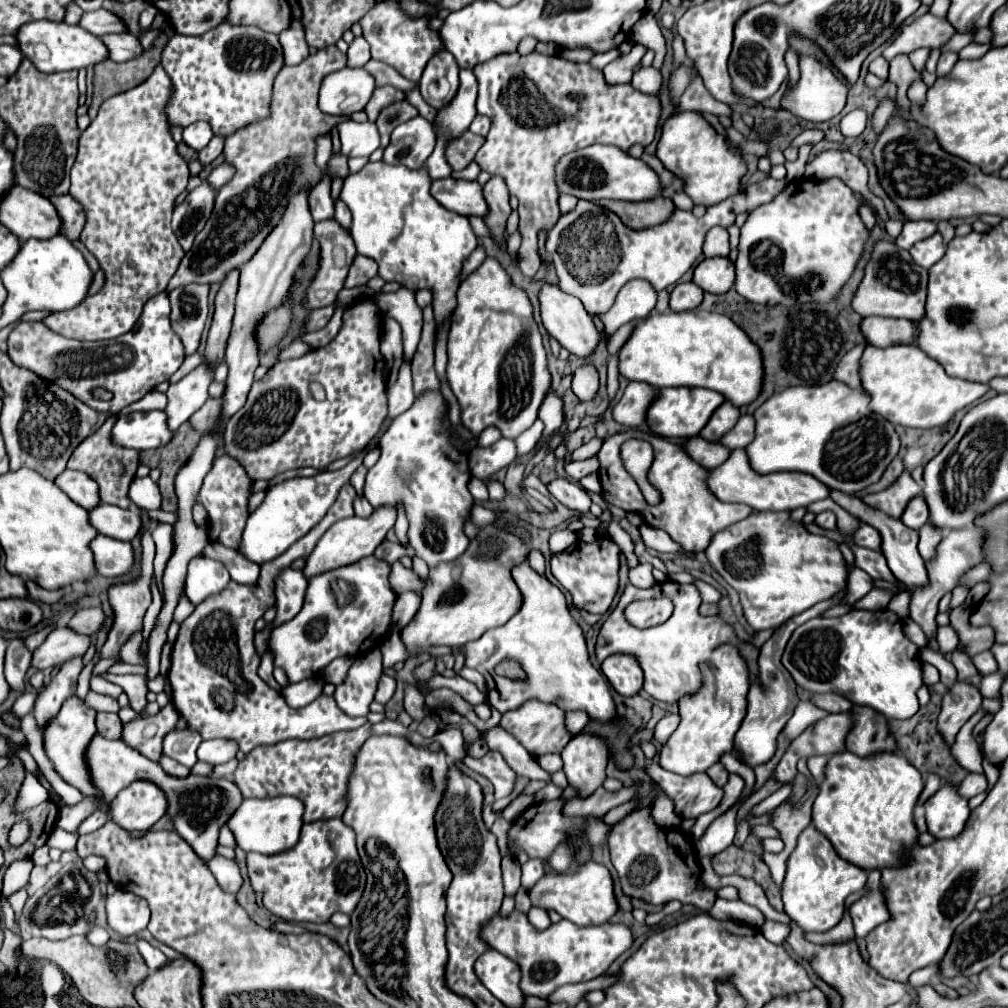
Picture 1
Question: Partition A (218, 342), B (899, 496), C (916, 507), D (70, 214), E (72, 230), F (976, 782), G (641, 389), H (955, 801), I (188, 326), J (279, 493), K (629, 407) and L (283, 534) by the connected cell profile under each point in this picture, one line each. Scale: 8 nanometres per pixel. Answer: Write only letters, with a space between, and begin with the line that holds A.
A
B
C
D E
F
G K
H
I
J L

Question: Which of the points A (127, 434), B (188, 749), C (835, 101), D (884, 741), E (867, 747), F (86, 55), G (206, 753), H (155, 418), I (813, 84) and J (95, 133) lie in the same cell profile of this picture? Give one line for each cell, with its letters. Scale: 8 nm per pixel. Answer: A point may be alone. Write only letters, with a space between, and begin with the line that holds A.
A H
B
C I
D E
F
G
J

